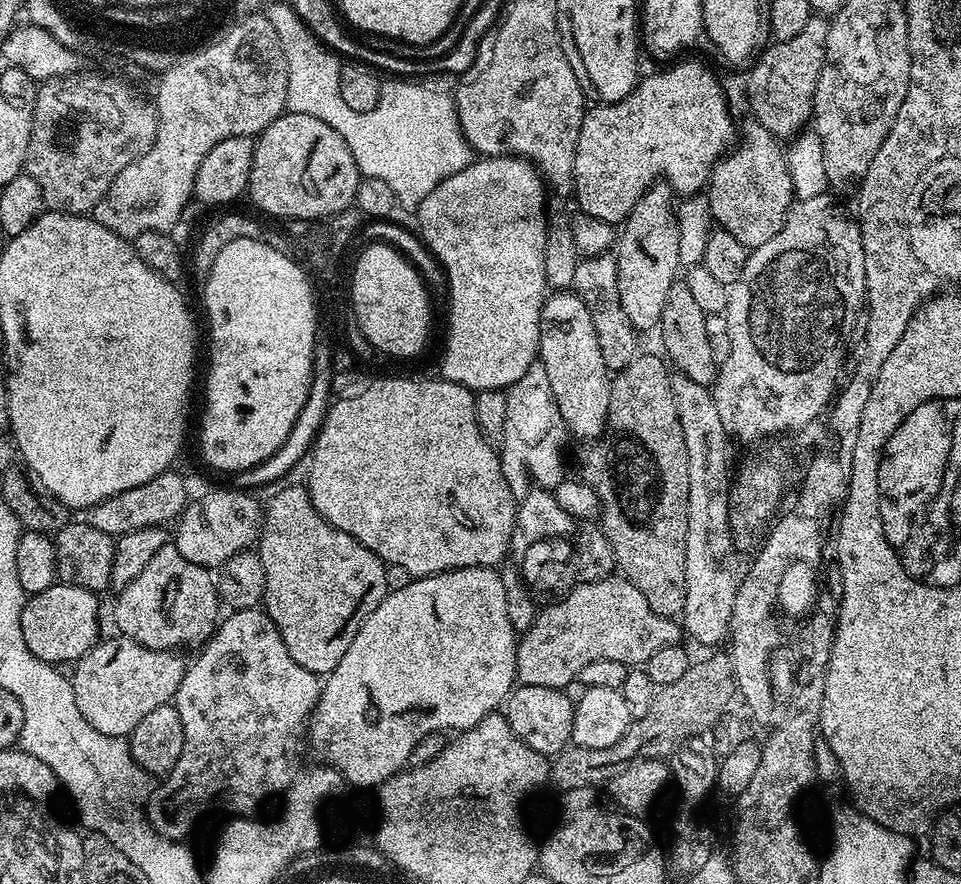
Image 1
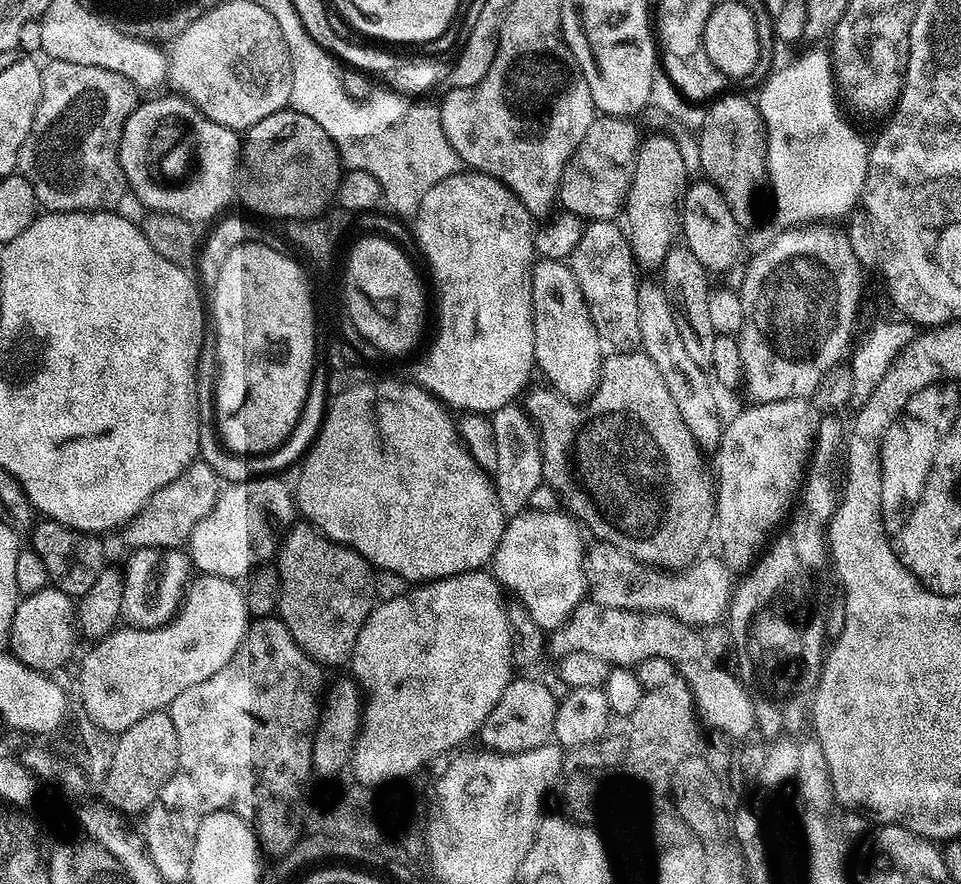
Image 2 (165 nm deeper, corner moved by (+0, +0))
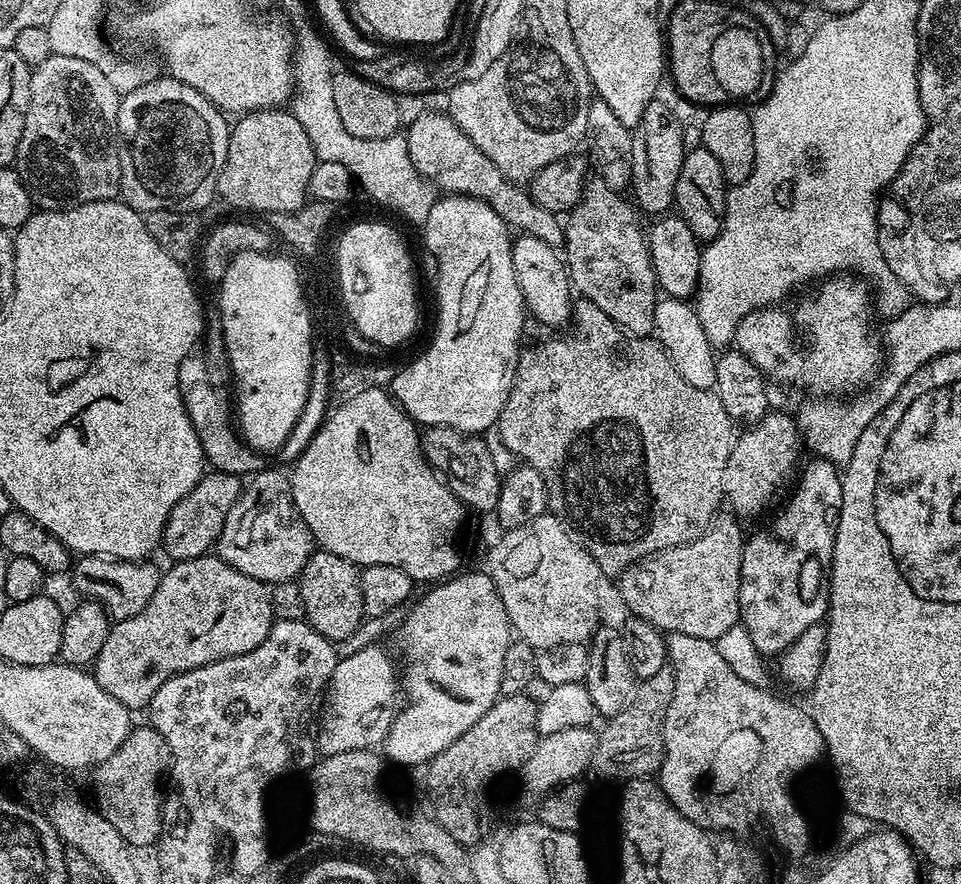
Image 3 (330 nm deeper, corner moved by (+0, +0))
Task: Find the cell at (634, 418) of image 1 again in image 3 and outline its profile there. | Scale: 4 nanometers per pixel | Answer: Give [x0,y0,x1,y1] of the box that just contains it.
[498,298,734,574]

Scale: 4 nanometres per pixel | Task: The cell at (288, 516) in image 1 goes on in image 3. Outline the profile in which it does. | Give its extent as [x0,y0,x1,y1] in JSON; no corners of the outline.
[298,550,366,642]

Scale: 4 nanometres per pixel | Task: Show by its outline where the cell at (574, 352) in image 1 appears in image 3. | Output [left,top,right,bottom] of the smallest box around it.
[511,233,574,326]

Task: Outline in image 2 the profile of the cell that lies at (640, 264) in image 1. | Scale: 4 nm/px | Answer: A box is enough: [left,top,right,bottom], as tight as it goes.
[626,135,690,265]

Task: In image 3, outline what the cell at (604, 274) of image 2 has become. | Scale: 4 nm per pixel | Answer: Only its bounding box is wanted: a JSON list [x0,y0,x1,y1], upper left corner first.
[562,182,658,338]

